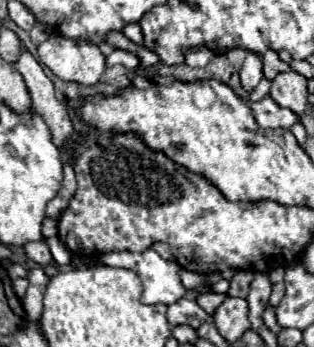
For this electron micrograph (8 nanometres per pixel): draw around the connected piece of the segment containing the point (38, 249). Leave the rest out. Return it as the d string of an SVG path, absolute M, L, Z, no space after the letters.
M38 240L38 242L28 242L28 244L24 244L22 248L24 248L26 256L28 256L30 260L38 262L40 266L46 266L46 264L50 264L50 262L52 262L50 248L48 248L48 244L46 244L44 240Z

